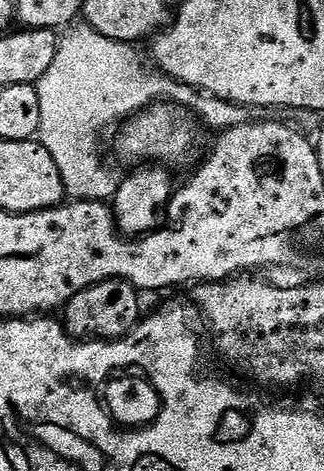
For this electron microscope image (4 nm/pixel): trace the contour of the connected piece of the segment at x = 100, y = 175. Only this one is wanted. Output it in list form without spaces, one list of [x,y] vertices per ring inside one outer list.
[[[71,28],[66,31],[71,33],[61,34],[56,59],[52,59],[52,67],[44,71],[36,86],[40,95],[37,140],[56,162],[67,198],[104,202],[113,198],[120,184],[120,177],[102,162],[102,157],[98,154],[102,132],[109,125],[117,126],[152,104],[162,102],[182,105],[205,128],[207,125],[210,129],[218,129],[217,131],[250,124],[252,113],[247,106],[225,101],[211,93],[203,93],[201,89],[180,83],[149,64],[146,66],[138,58],[138,53],[134,50],[137,48],[131,42],[113,41],[100,35],[95,29],[81,28]]]

